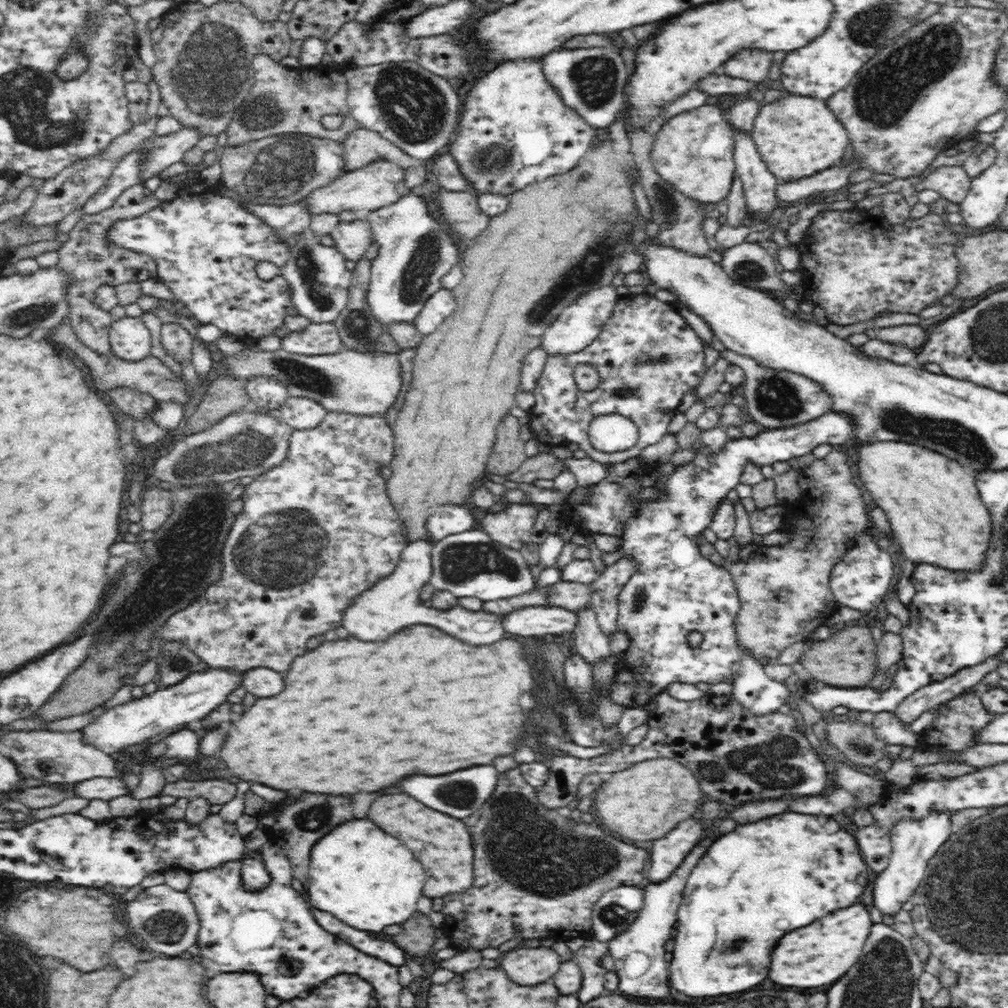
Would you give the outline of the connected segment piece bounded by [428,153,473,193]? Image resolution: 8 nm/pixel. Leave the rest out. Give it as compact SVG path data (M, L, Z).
M442 153L442 156L438 156L438 158L436 158L435 160L434 158L429 160L428 171L434 174L439 186L442 188L456 192L473 192L471 184L469 184L469 182L467 182L467 180L464 178L464 176L462 176L458 163L454 160L454 157L450 153Z

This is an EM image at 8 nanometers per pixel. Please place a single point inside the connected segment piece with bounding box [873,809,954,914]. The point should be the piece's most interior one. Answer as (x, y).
(914, 842)

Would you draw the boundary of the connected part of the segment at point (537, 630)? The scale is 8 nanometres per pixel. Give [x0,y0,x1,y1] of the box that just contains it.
[506,606,577,636]

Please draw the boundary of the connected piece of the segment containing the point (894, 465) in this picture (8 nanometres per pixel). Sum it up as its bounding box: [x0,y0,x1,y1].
[856,441,992,571]

